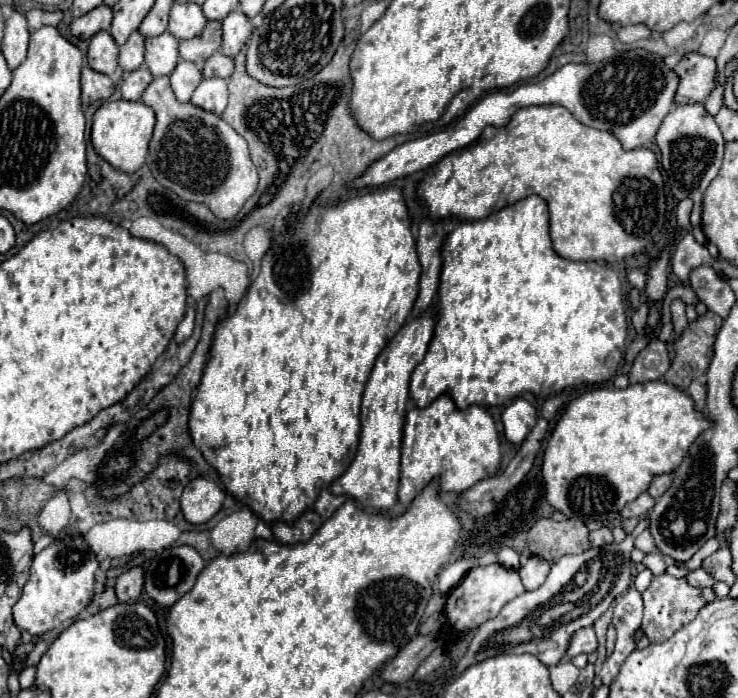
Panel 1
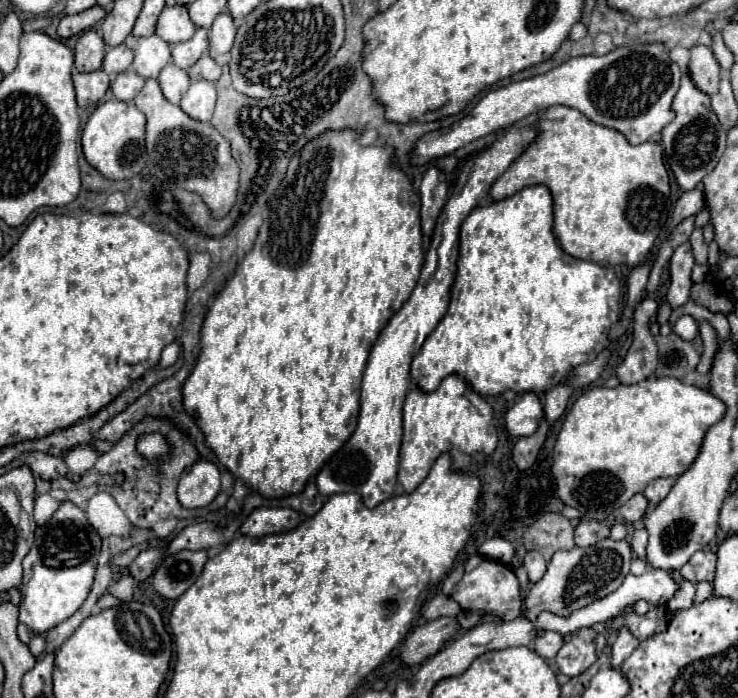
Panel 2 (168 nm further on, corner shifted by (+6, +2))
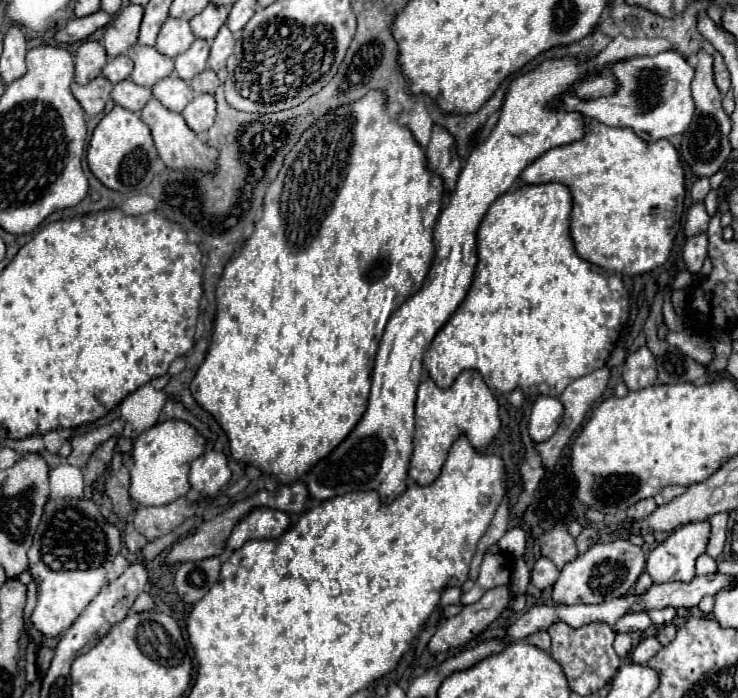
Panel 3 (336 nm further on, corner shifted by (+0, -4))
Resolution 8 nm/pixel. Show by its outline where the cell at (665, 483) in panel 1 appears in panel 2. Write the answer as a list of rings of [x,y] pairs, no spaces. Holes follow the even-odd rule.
[[[657,478],[645,488],[643,494],[645,494],[645,498],[649,500],[651,506],[657,506],[669,494],[673,484],[675,484],[675,478]]]

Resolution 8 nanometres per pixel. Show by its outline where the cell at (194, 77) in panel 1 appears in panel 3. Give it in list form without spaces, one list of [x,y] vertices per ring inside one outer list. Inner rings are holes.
[[[171,74],[163,78],[159,84],[153,88],[153,96],[169,110],[173,112],[183,112],[183,108],[195,98],[195,92],[191,90],[189,82],[181,80],[177,74]]]

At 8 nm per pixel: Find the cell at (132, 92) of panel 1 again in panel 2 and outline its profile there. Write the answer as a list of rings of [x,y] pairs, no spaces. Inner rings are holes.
[[[127,70],[127,72],[121,72],[115,76],[115,80],[111,82],[111,92],[117,100],[133,102],[133,98],[139,94],[143,84],[145,84],[145,80],[139,74]]]

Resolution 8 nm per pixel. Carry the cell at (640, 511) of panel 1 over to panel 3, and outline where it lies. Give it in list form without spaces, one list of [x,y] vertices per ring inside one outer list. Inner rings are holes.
[[[645,498],[645,500],[641,500],[641,502],[633,504],[633,506],[627,510],[627,518],[629,518],[631,522],[643,520],[643,518],[647,518],[655,508],[657,508],[655,500],[653,500],[653,498]]]

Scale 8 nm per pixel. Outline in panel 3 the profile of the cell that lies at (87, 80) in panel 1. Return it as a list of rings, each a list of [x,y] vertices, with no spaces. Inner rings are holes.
[[[97,76],[95,80],[91,80],[87,84],[77,84],[77,82],[71,84],[73,96],[79,100],[81,108],[89,116],[95,116],[95,114],[103,112],[107,100],[111,96],[111,90],[113,90],[113,84],[105,76]]]

